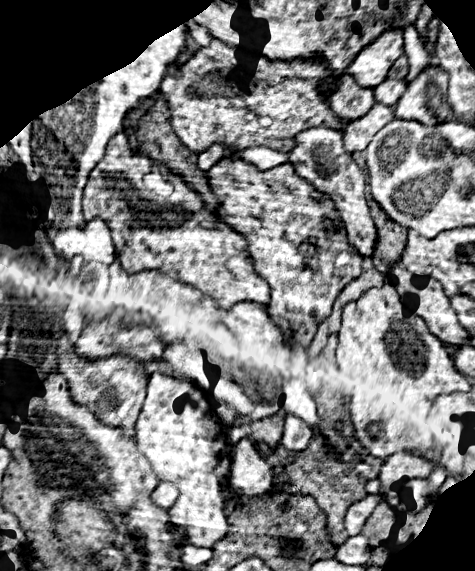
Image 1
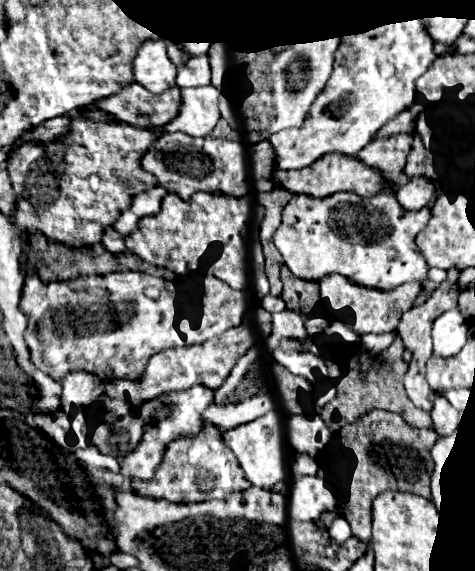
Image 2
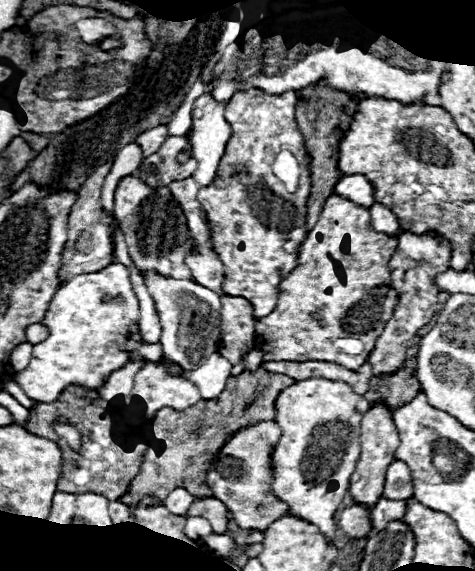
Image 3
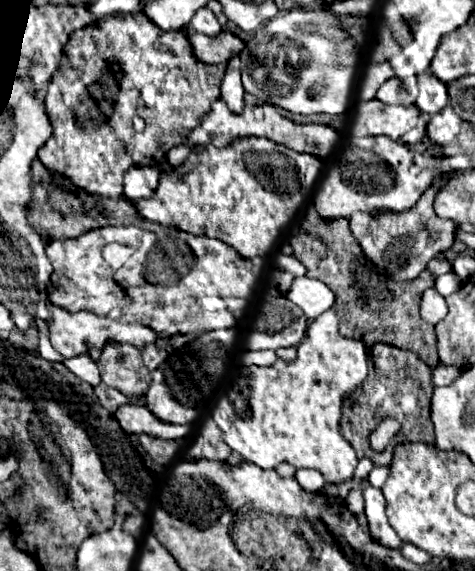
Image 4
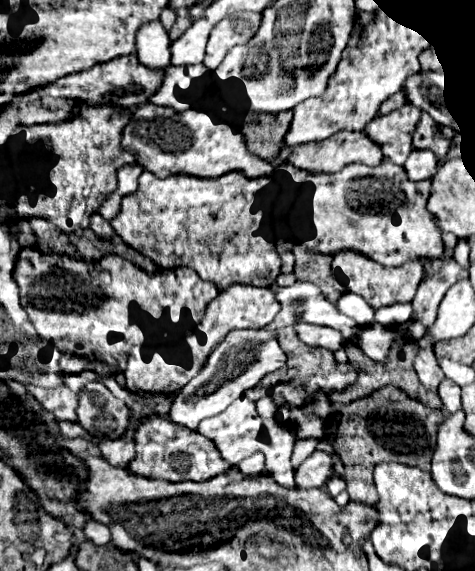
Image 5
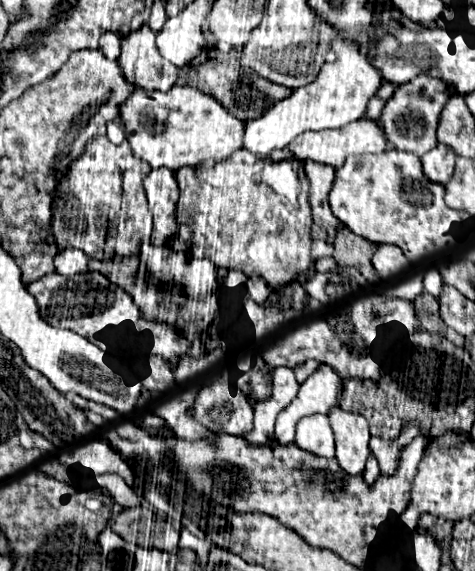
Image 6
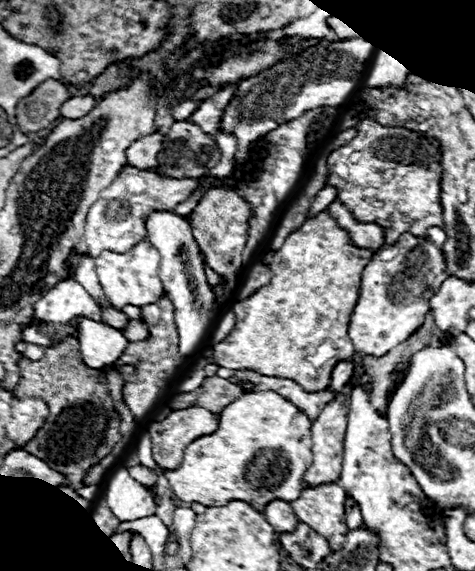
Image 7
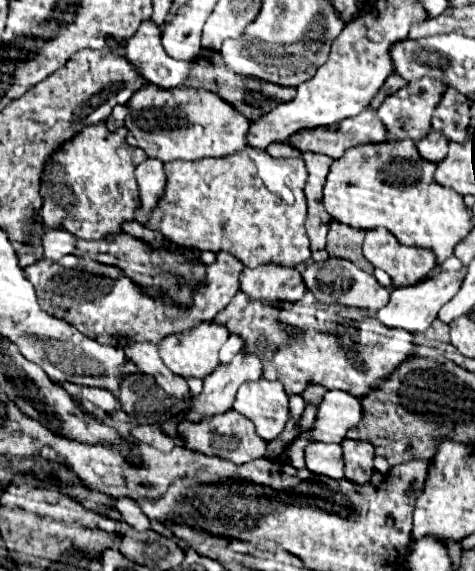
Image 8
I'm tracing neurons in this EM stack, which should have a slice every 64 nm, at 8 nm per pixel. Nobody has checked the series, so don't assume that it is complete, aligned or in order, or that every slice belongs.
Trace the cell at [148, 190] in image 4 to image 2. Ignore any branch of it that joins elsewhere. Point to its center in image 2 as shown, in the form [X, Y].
[113, 241]

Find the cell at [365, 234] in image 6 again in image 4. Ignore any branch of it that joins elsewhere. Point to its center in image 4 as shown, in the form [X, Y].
[347, 174]

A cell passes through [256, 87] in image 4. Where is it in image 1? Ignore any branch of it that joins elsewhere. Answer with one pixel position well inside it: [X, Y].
[432, 179]

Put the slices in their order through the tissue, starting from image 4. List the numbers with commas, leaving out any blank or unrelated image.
4, 3, 1, 2, 5, 7, 8, 6

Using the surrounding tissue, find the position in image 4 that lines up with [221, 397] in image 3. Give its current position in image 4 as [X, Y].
[331, 283]

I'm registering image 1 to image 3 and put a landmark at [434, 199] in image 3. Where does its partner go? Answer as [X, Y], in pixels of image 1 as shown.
[285, 115]

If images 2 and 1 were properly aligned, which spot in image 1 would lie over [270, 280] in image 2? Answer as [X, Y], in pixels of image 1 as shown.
[316, 341]

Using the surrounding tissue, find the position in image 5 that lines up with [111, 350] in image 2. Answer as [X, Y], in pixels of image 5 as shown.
[96, 329]

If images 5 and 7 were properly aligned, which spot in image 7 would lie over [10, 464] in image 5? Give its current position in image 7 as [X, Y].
[167, 48]

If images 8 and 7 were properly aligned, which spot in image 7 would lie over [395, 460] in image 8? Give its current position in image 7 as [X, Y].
[29, 369]

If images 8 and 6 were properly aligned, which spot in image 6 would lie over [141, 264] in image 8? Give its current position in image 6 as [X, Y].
[149, 279]

